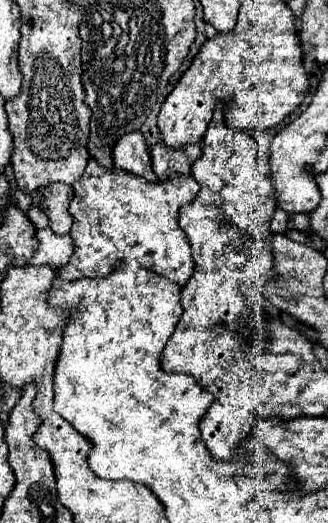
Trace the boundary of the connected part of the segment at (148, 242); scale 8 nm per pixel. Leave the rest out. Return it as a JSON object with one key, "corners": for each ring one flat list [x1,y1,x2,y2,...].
{"corners":[[90,159,84,175,74,185,74,199,68,213,72,217,70,235,74,239,74,253,70,261,58,269,64,279,106,277,116,261,136,259,142,267,166,277,172,283,184,285,194,269,190,241,178,227,178,209,194,199,198,183,180,173,170,181,146,181,136,173,126,173,118,167,106,169]]}

